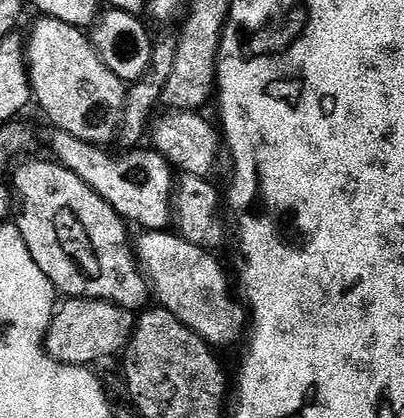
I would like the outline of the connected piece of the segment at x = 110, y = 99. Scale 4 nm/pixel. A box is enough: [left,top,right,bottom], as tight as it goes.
[26,17,126,144]

